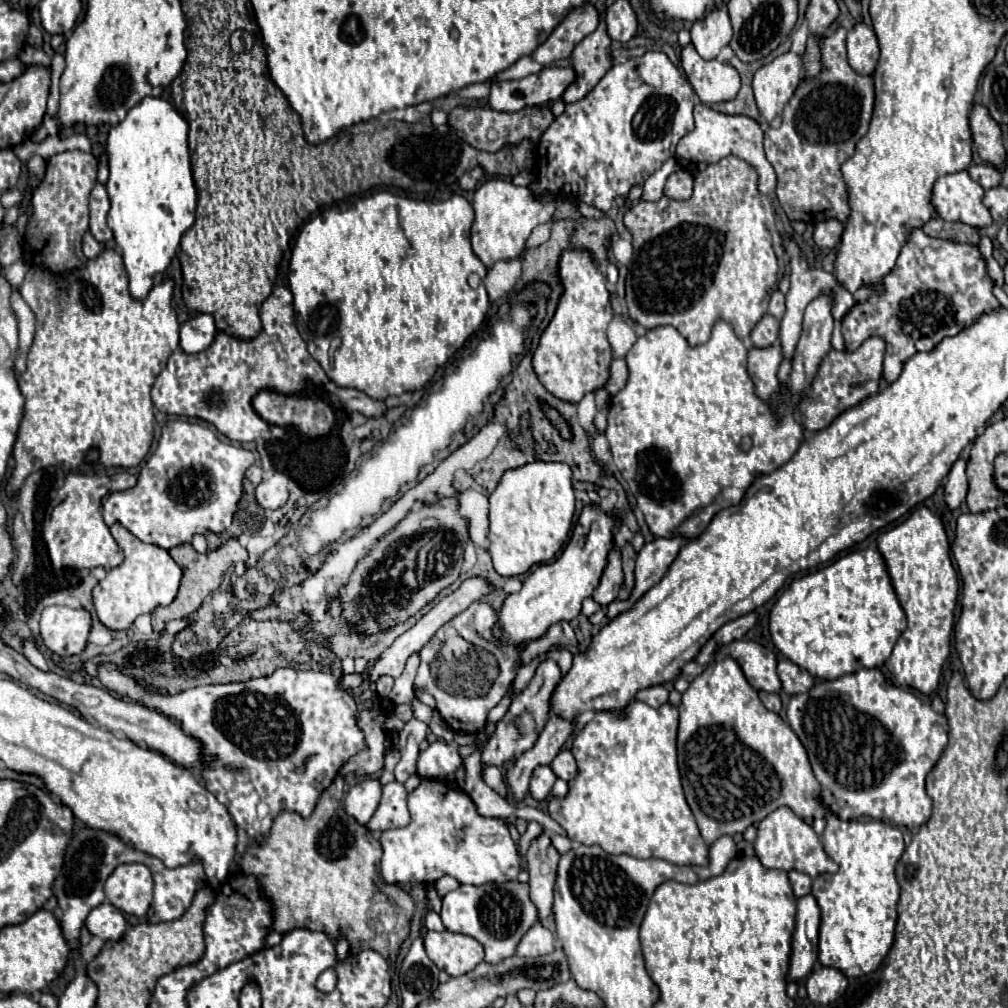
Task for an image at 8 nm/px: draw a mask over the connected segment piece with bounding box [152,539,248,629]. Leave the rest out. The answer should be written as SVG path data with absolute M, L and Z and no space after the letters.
M228 539L228 541L222 543L218 549L208 551L208 553L198 553L190 543L188 543L188 545L176 545L176 547L170 549L170 555L172 555L172 559L182 567L184 577L182 577L182 581L180 581L180 589L178 589L176 599L174 599L168 607L158 607L158 609L152 613L152 625L154 625L156 629L162 629L168 621L186 617L188 613L192 613L194 609L198 609L198 607L202 605L204 597L218 589L218 585L220 585L222 575L226 573L226 569L228 569L234 561L246 561L246 559L248 559L248 551L246 551L236 539Z

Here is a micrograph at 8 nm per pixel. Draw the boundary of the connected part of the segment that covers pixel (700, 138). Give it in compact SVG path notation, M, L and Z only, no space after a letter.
M696 103L694 105L694 119L696 125L692 129L692 133L686 133L676 147L676 161L680 163L682 169L690 171L690 173L698 173L702 169L706 169L710 163L716 163L728 155L736 155L742 157L744 161L748 161L756 173L758 173L758 189L764 195L772 195L776 191L776 171L772 169L770 161L764 155L762 149L762 139L764 139L764 131L760 127L758 121L746 117L746 115L728 115L728 113L720 113L710 109L704 103Z

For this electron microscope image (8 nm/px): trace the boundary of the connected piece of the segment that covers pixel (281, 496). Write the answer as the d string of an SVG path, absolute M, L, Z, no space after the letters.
M274 473L268 481L262 481L256 487L256 501L264 509L278 509L289 498L289 477L284 473Z

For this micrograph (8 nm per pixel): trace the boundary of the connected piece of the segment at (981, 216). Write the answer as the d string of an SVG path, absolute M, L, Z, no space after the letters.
M968 171L940 177L932 189L932 205L940 219L960 221L970 227L992 225L992 215L982 203L984 189L970 179Z

